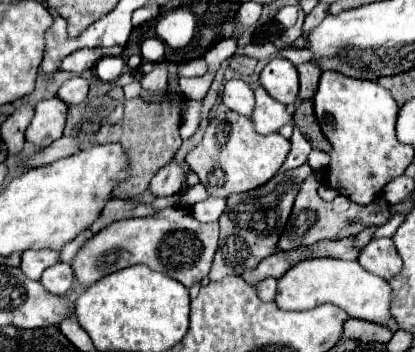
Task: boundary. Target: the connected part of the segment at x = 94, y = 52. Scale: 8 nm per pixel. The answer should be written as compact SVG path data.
M96 47L96 49L80 49L72 55L68 55L62 65L60 65L60 71L72 71L74 75L80 75L82 71L86 69L92 69L92 65L96 65L102 57L108 57L108 55L120 55L122 53L122 47Z

